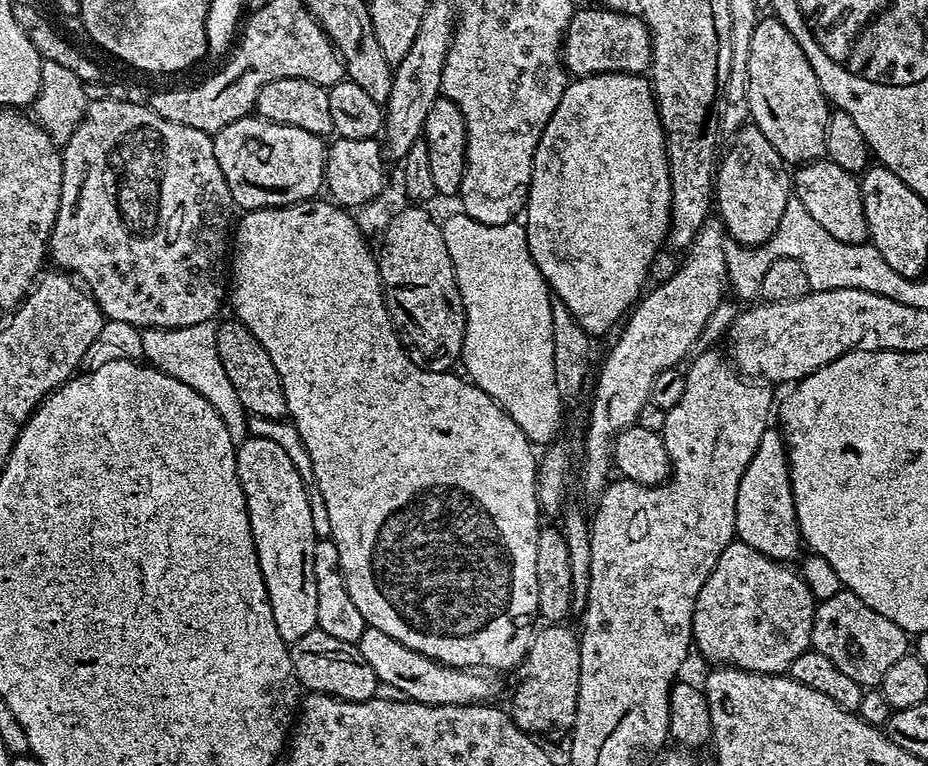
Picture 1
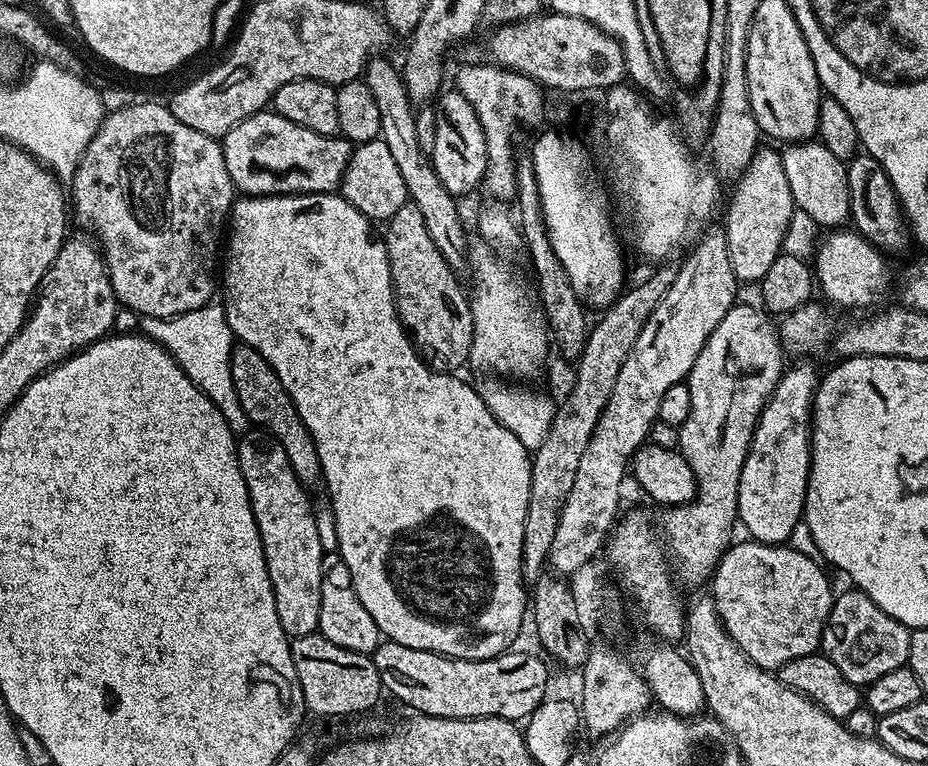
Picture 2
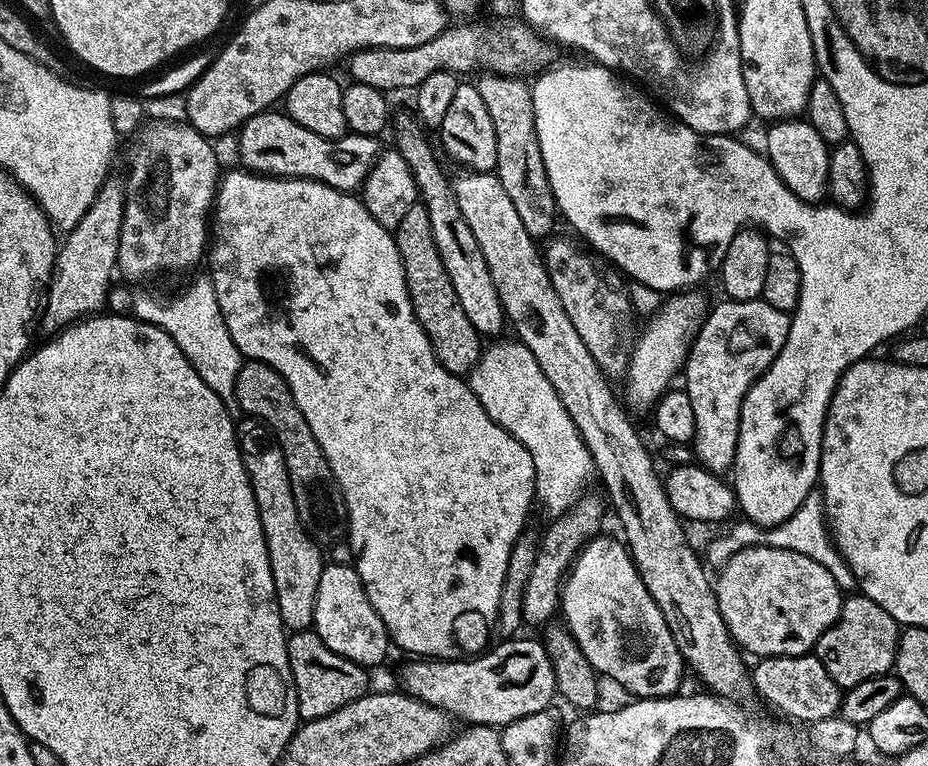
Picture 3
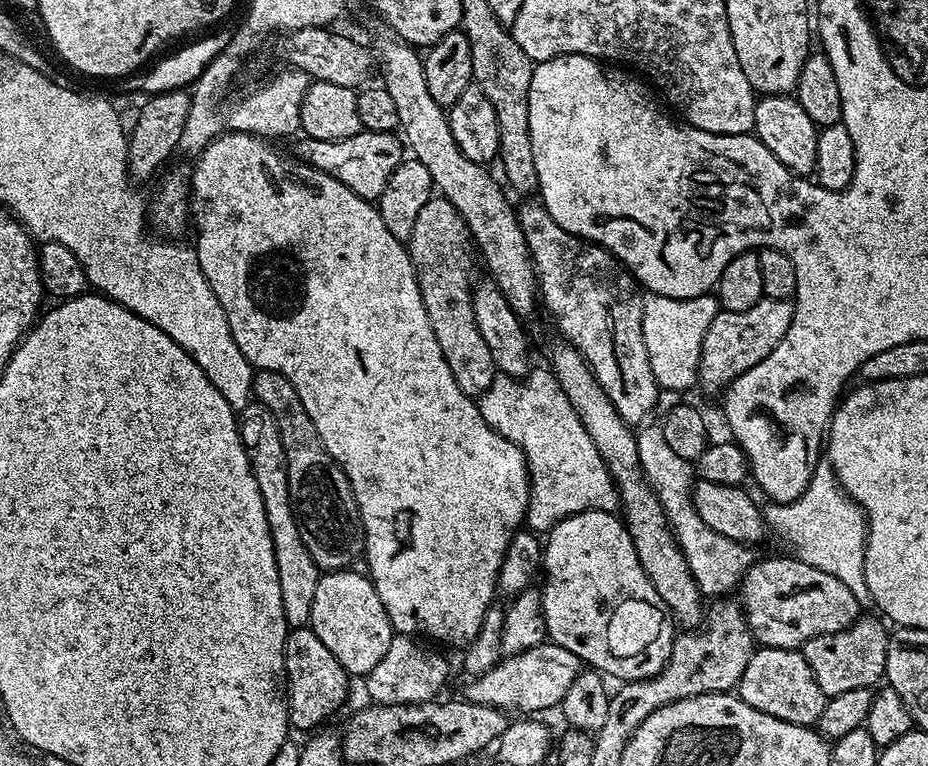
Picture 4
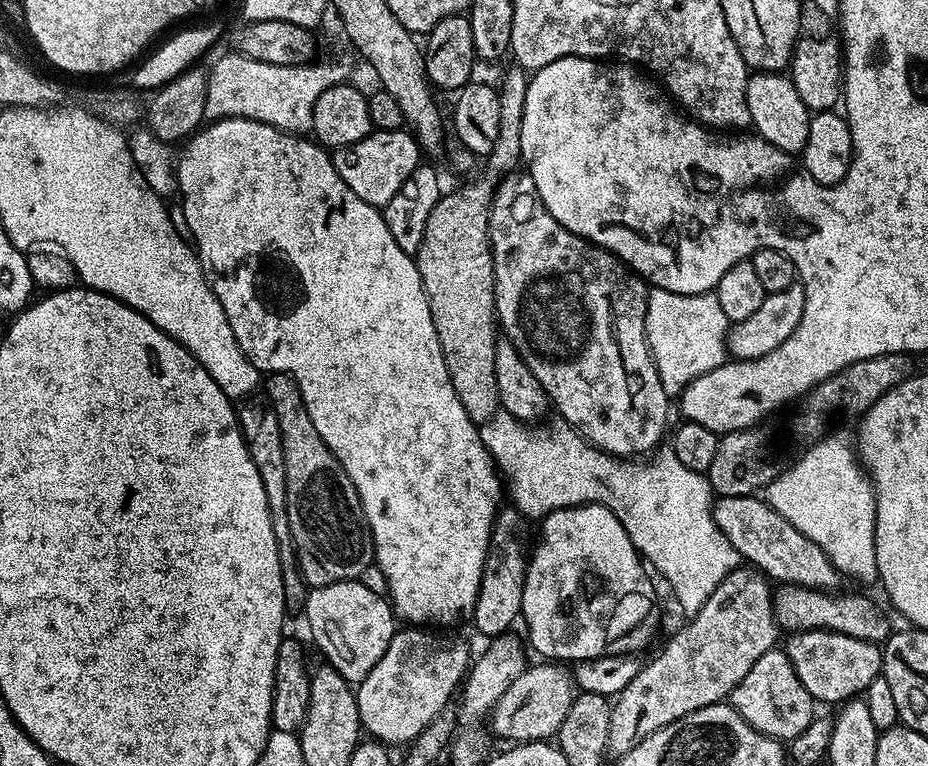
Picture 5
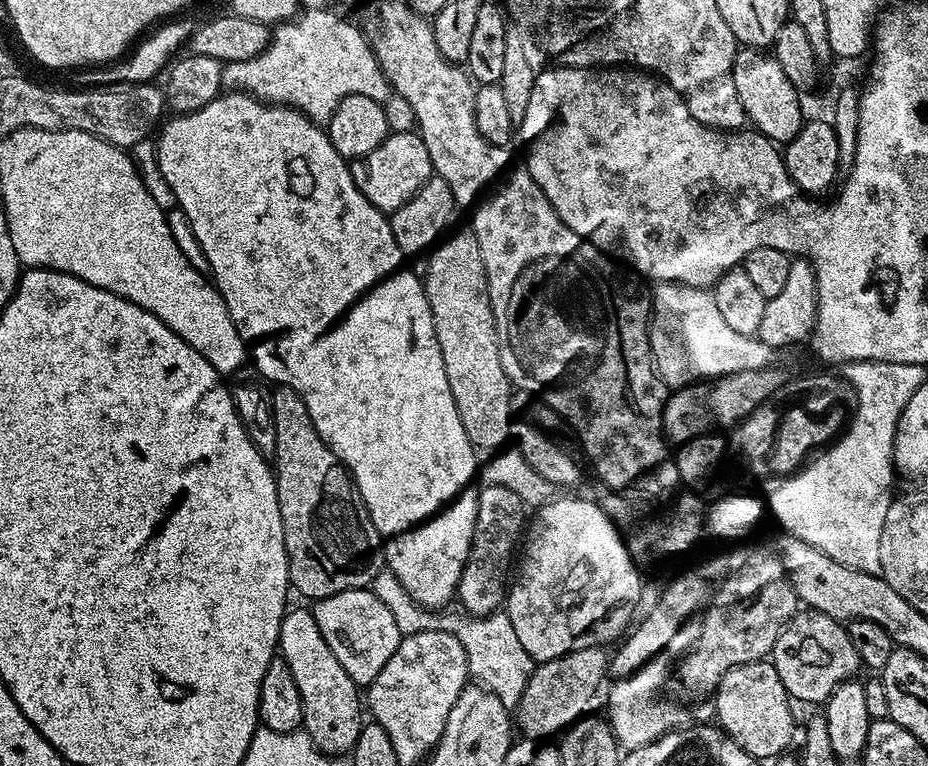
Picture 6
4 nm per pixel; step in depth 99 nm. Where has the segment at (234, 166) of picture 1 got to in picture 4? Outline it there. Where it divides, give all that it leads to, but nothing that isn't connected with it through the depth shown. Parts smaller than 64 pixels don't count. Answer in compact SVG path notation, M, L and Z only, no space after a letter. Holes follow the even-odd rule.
M361 131L350 138L334 141L320 141L309 138L302 139L297 146L295 155L304 163L330 174L342 186L346 186L358 198L369 202L379 201L382 190L386 190L386 182L390 182L390 174L400 161L405 159L406 148L396 132Z

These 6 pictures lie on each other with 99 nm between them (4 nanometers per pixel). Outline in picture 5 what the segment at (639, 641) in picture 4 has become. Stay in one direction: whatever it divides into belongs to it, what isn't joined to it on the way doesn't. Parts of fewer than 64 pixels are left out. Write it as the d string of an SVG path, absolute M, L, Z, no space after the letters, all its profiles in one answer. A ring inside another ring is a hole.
M582 504L582 505L580 505L580 507L579 507L579 508L563 508L563 509L562 509L562 510L554 510L554 511L553 511L553 512L552 512L552 513L550 513L550 514L549 514L549 515L548 515L548 516L545 516L545 517L544 517L544 519L543 519L543 520L541 520L541 521L539 521L539 524L538 524L538 528L540 528L540 536L539 536L539 532L538 532L538 539L537 539L537 540L536 540L536 541L535 541L535 544L534 544L534 547L533 547L533 548L532 548L532 549L531 549L531 552L530 552L530 559L529 559L529 562L528 562L528 570L527 570L527 572L526 572L526 578L525 578L525 579L524 579L524 589L523 589L523 590L522 590L522 610L521 610L521 611L520 611L520 615L521 615L521 617L522 617L522 624L525 624L525 626L526 626L526 627L528 627L528 640L529 640L529 641L528 641L528 640L527 640L527 643L528 643L528 644L529 644L529 645L530 645L530 648L531 648L531 644L530 644L530 643L532 643L532 648L533 648L533 650L534 650L534 651L536 651L536 652L537 652L537 654L538 654L538 655L540 655L540 656L537 656L537 657L540 657L540 658L543 658L543 659L544 659L544 660L545 660L545 661L548 661L548 662L568 662L568 661L564 661L564 660L572 660L572 661L571 661L571 662L579 662L579 661L582 661L582 660L597 660L597 658L598 658L598 657L599 657L599 656L622 656L622 655L625 655L625 654L636 654L636 653L639 653L639 651L638 651L638 650L639 650L639 648L644 648L644 647L646 647L646 646L647 646L647 644L648 644L648 643L650 643L650 642L651 642L651 640L652 640L652 635L654 635L654 634L655 634L655 632L656 632L656 623L658 623L658 622L659 622L659 620L660 620L660 612L659 612L659 610L658 610L658 609L656 609L656 600L655 600L655 596L656 596L656 588L655 588L655 586L654 586L654 585L652 585L652 580L651 580L651 578L650 578L650 577L648 577L648 572L649 572L649 569L648 569L648 568L647 568L647 567L645 567L645 565L644 565L644 564L643 564L643 563L642 563L642 557L641 557L641 555L640 555L640 553L639 553L639 552L637 552L637 551L636 551L636 548L635 548L635 546L634 546L634 545L633 545L633 544L632 544L632 543L631 543L631 542L630 542L630 538L629 538L629 537L628 537L628 535L627 535L627 534L626 534L626 530L625 530L625 529L624 529L624 527L623 527L623 526L622 526L622 522L618 522L618 518L617 518L617 517L616 517L616 515L615 515L615 514L613 514L613 513L612 513L612 511L611 511L611 510L610 510L610 509L609 509L609 508L604 508L604 507L603 507L603 506L601 506L601 505L600 505L600 504Z

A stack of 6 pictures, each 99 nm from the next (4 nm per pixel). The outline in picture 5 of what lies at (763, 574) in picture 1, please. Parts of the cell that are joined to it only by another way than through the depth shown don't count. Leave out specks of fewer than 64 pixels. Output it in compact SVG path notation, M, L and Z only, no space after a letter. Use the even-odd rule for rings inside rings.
M786 584L780 587L777 587L774 592L774 607L776 610L776 623L779 625L781 629L788 628L787 631L789 633L793 632L809 632L811 628L827 628L829 632L841 632L842 634L846 634L850 638L858 638L862 642L870 642L871 644L880 646L883 645L884 641L888 639L889 636L892 635L894 631L894 625L891 624L890 621L884 617L884 612L879 608L878 605L875 604L874 601L871 600L868 596L854 596L852 593L848 592L845 596L836 596L840 594L833 594L828 590L821 590L819 588L803 588L802 586L798 586L797 584Z

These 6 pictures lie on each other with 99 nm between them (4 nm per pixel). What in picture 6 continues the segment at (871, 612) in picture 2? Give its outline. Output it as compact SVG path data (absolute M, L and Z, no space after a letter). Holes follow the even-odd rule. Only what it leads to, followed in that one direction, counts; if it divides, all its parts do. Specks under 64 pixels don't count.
M810 607L797 611L782 634L778 634L770 662L774 670L778 670L778 678L782 678L782 686L786 686L793 701L801 700L804 704L817 706L830 698L839 683L853 679L857 675L855 672L862 668L860 655L847 627L841 621L830 618L830 614L822 614Z

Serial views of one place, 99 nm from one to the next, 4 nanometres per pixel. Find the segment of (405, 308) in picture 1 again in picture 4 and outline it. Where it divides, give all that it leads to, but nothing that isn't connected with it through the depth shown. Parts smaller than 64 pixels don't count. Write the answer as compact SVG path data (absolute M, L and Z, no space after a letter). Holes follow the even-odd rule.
M433 194L415 219L406 247L416 271L430 326L434 326L434 338L438 338L438 346L442 346L446 366L450 366L450 374L454 374L454 382L458 382L460 389L467 396L478 398L492 385L498 373L494 358L490 358L490 346L486 346L478 330L478 322L474 322L474 241L466 222L450 201Z

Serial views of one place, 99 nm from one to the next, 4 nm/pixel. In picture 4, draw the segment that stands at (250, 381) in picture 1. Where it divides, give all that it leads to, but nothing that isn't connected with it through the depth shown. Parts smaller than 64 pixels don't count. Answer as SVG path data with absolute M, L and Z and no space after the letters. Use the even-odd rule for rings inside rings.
M257 371L252 378L252 394L255 403L266 406L266 410L278 426L278 434L282 438L282 450L286 450L290 502L294 510L294 518L298 522L298 534L302 534L302 542L306 542L306 550L310 550L310 558L314 558L314 562L321 570L347 569L362 556L364 523L360 520L360 511L346 474L340 469L340 464L334 462L322 438L318 438L318 430L314 430L314 422L310 422L310 414L306 414L306 406L302 406L294 386L290 386L287 378L277 372Z

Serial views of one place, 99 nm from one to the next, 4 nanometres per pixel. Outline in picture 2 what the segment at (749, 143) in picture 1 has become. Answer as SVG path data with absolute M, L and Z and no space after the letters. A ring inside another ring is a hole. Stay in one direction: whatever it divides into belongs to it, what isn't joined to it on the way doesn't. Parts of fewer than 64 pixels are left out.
M761 146L756 149L750 166L735 181L728 213L722 219L726 234L726 254L730 254L730 267L737 281L755 285L770 270L774 258L782 255L784 235L794 211L790 182L786 182L786 170L777 149Z

